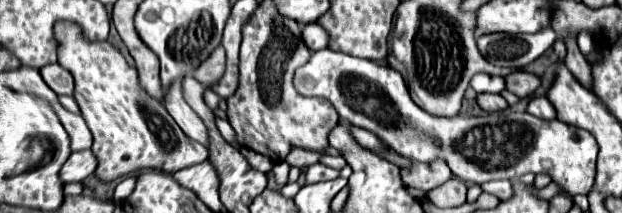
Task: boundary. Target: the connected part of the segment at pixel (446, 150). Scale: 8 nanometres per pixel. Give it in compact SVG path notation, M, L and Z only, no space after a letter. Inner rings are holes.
M320 49L314 51L310 61L300 67L294 75L294 85L298 93L306 97L324 97L328 99L340 117L356 127L362 127L374 135L378 135L392 151L396 151L402 157L420 161L420 163L432 163L436 159L442 159L448 163L452 173L460 177L466 183L484 183L492 179L516 179L524 173L548 173L564 193L568 195L588 195L588 191L594 185L596 175L596 155L598 155L598 143L596 139L586 133L584 129L570 127L562 121L544 121L538 117L532 117L530 113L488 113L488 115L454 115L454 117L434 117L422 107L418 107L408 87L402 79L402 75L392 69L386 63L376 63L370 59L352 57L340 51L332 49Z

